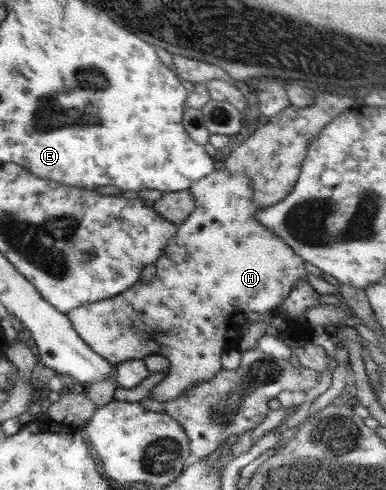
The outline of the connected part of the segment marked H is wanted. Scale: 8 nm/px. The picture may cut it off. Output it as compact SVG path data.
M225 169L215 170L191 183L187 190L194 197L193 211L184 223L176 226L170 241L165 244L154 263L156 272L151 280L144 284L138 280L113 297L75 307L65 313L85 345L107 363L114 365L128 359L141 360L153 354L167 359L166 376L150 391L152 401L169 401L196 383L212 378L221 368L221 353L236 349L239 330L247 320L266 311L273 313L289 295L293 284L297 280L305 280L307 274L303 268L304 261L254 218L261 207L252 202L247 176L229 173Z

